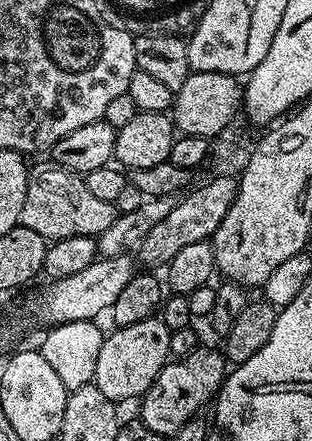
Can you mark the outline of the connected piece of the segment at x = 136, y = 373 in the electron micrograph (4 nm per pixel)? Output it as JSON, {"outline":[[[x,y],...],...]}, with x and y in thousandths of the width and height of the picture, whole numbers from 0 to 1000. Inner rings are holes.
{"outline":[[[494,714],[458,723],[458,732],[420,732],[420,741],[365,744],[337,766],[330,787],[317,787],[317,816],[304,821],[298,871],[365,914],[462,900],[497,868],[497,850],[548,816],[542,798],[542,757],[548,748]]]}

